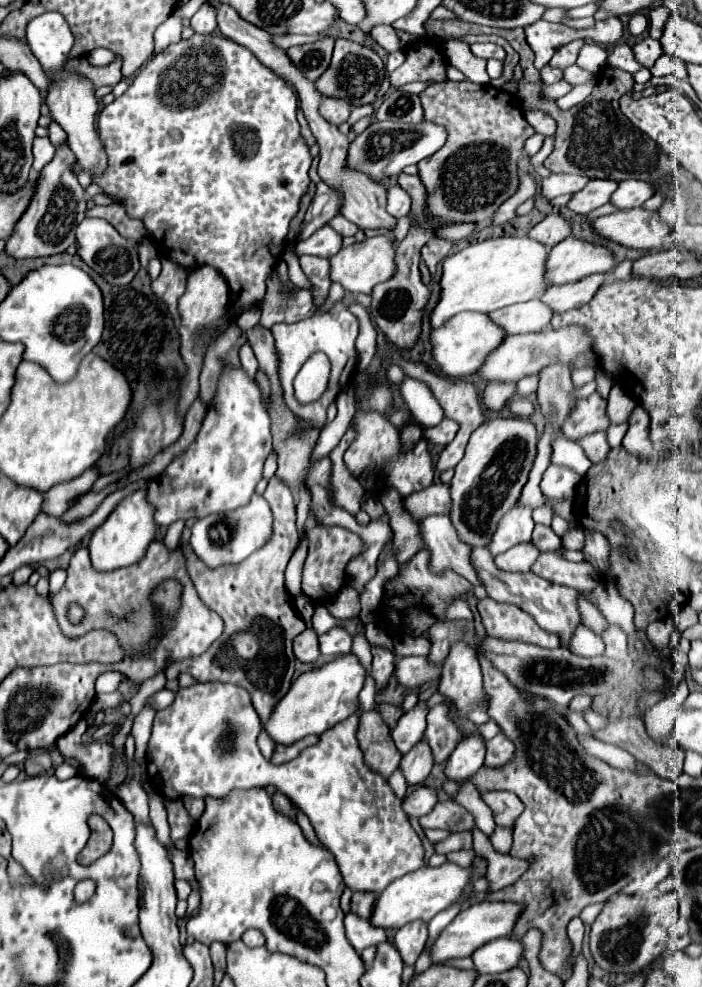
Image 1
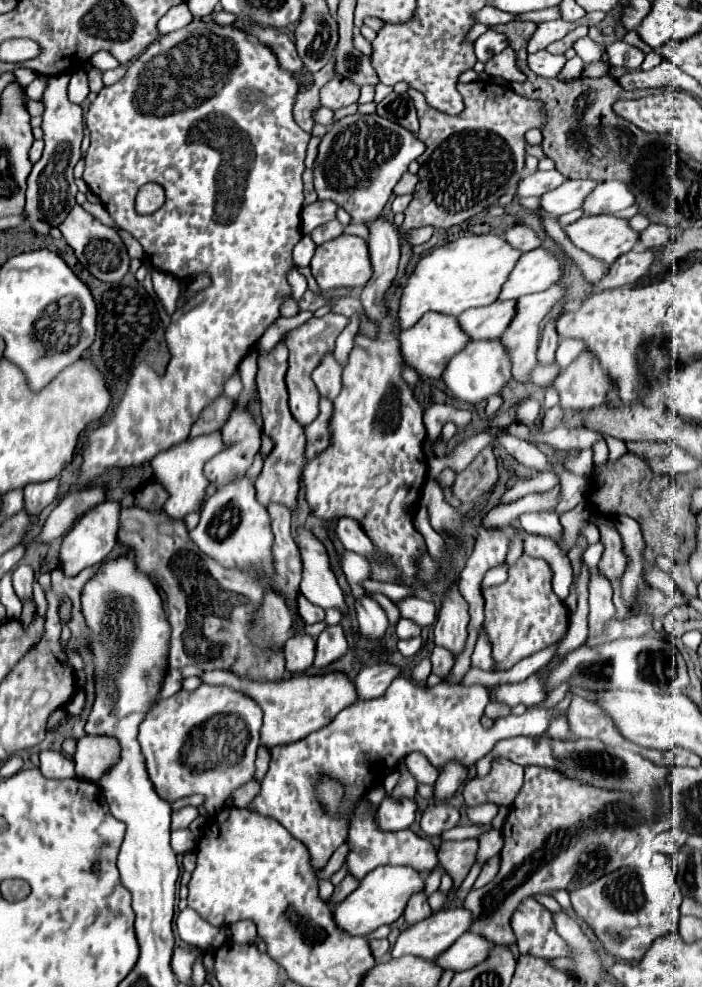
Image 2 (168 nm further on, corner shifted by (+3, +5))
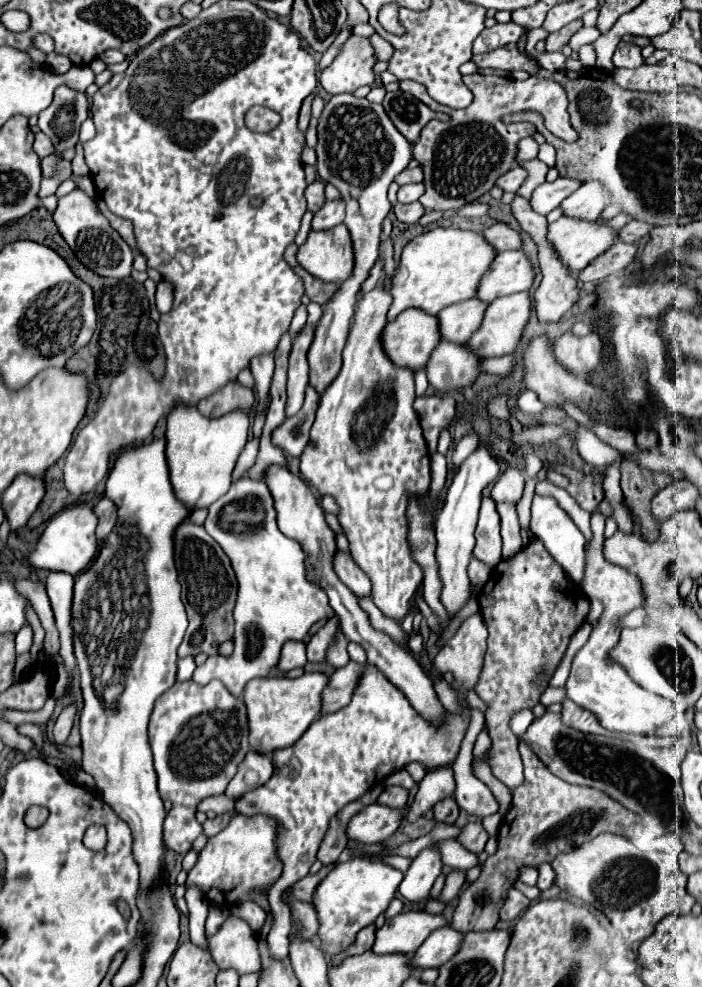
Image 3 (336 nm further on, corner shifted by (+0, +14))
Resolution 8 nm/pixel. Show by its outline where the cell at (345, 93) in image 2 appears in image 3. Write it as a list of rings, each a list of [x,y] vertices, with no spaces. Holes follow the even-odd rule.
[[[350,35],[334,61],[320,73],[320,85],[326,93],[352,93],[362,85],[376,81],[376,53],[366,37]]]

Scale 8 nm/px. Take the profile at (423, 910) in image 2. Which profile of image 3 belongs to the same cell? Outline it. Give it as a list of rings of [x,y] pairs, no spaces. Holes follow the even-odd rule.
[[[434,845],[422,849],[410,863],[408,871],[404,873],[404,881],[400,883],[400,895],[406,899],[406,901],[412,901],[412,903],[420,903],[428,897],[436,877],[442,873],[442,857],[440,857],[440,851]]]

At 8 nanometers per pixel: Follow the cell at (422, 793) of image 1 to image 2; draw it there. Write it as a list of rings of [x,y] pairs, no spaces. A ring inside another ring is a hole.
[[[385,798],[377,810],[377,824],[381,830],[395,832],[395,830],[405,830],[411,826],[415,820],[417,812],[417,802],[411,798],[399,800],[399,798]]]

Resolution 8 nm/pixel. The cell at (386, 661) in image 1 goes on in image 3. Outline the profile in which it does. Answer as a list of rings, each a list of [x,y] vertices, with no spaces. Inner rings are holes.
[[[340,549],[336,551],[336,555],[334,555],[334,573],[358,597],[370,597],[368,575],[356,565],[356,561],[350,557],[350,553],[340,551]]]

